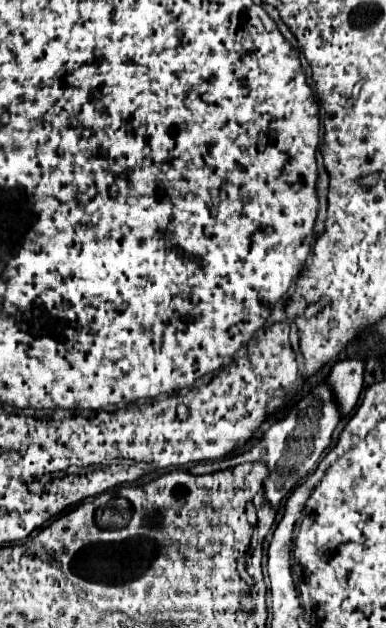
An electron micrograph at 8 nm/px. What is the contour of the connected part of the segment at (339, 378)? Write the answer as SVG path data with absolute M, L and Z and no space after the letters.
M349 357L337 361L329 373L333 393L335 397L339 397L339 405L343 405L343 415L347 415L359 399L359 393L363 389L363 371L363 357Z

